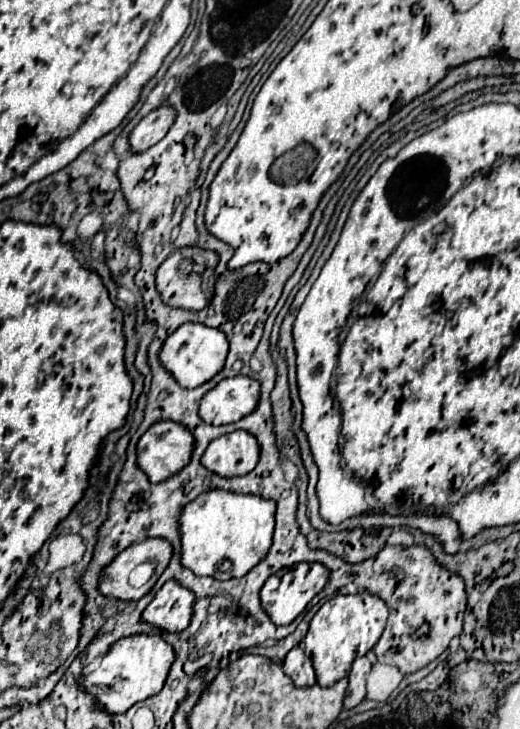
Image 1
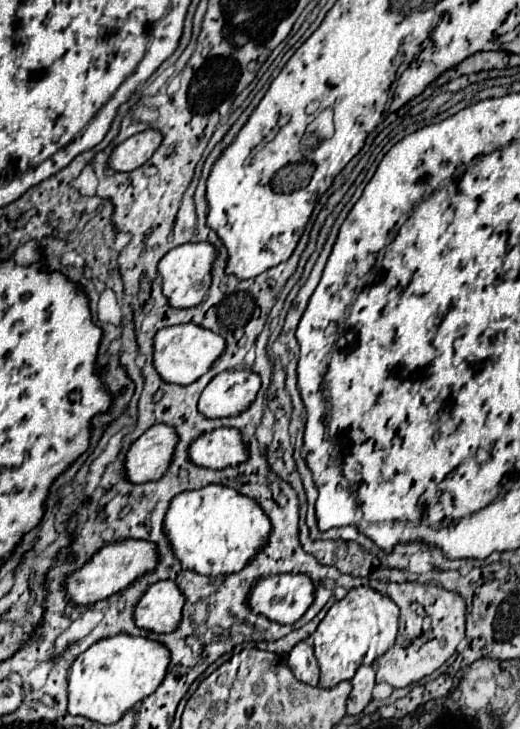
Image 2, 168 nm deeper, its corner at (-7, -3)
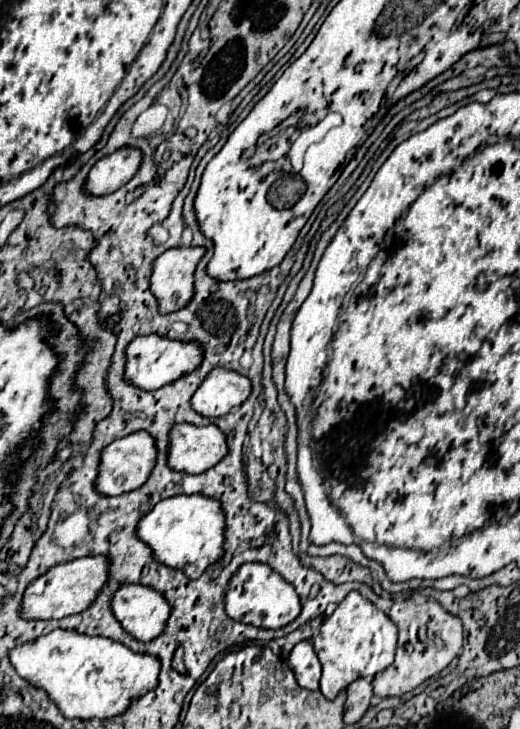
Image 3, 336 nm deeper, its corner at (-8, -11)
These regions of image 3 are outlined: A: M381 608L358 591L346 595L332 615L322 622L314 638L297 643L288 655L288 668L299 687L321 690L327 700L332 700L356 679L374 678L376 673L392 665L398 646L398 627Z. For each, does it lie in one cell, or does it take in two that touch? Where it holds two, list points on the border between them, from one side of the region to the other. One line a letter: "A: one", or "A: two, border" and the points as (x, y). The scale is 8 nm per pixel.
A: two, border (312, 640), (314, 653), (321, 665), (320, 689)

